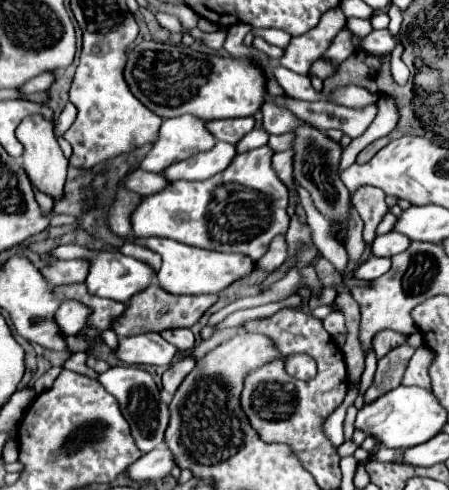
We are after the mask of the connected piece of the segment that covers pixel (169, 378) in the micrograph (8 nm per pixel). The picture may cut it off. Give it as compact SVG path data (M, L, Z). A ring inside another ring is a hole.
M187 353L181 361L177 361L175 365L171 365L165 373L163 373L163 377L161 377L161 381L163 381L163 389L165 391L169 391L169 393L175 393L175 389L179 387L179 383L183 381L183 377L195 367L195 357L191 355L191 353Z

